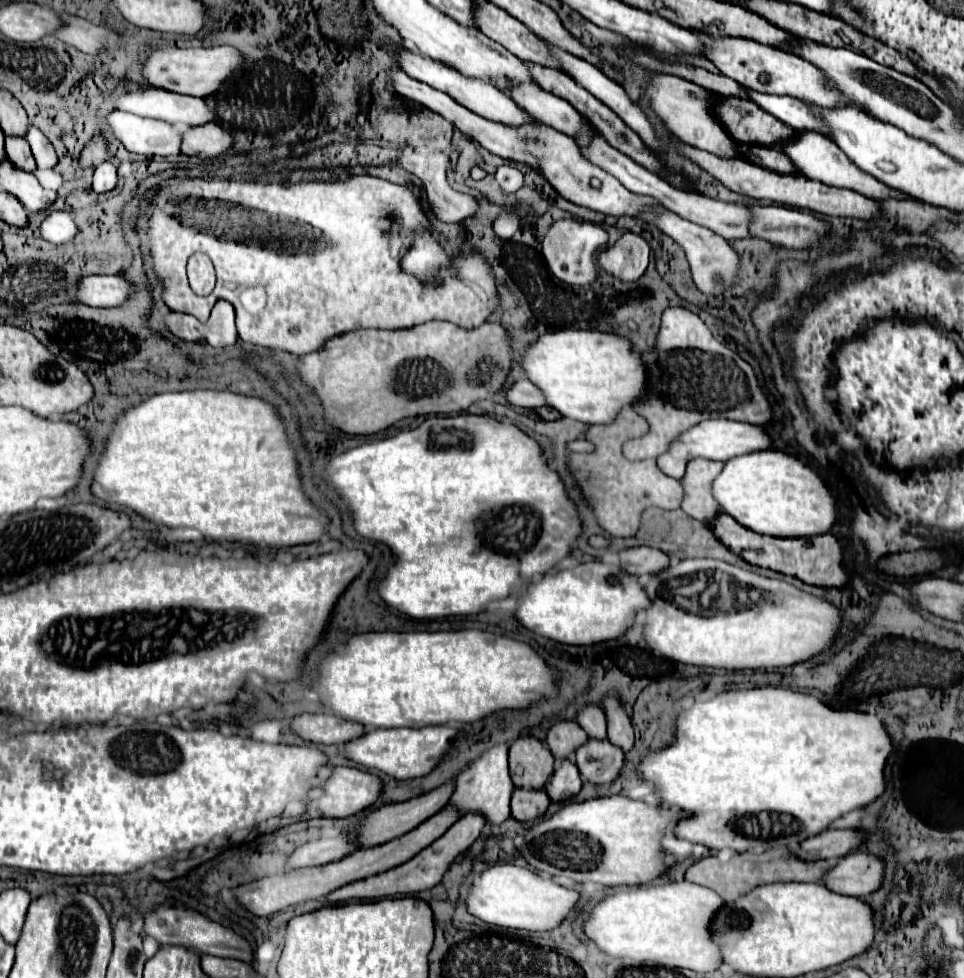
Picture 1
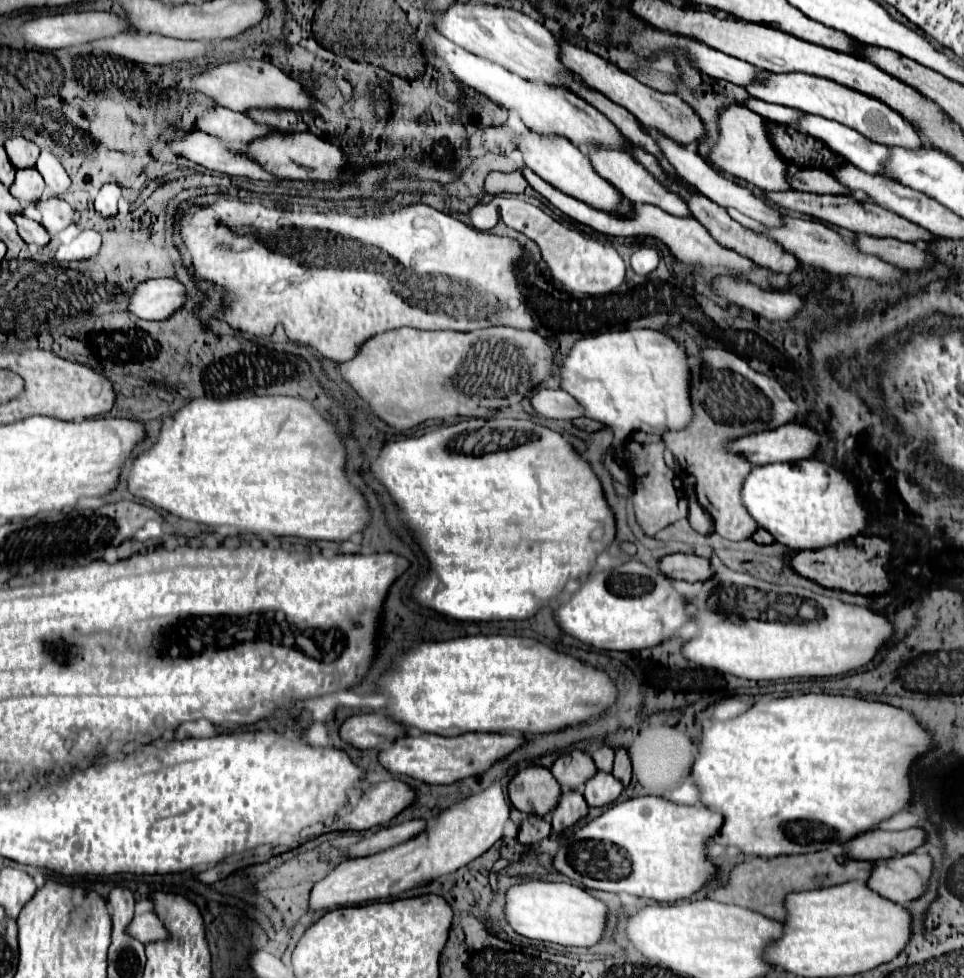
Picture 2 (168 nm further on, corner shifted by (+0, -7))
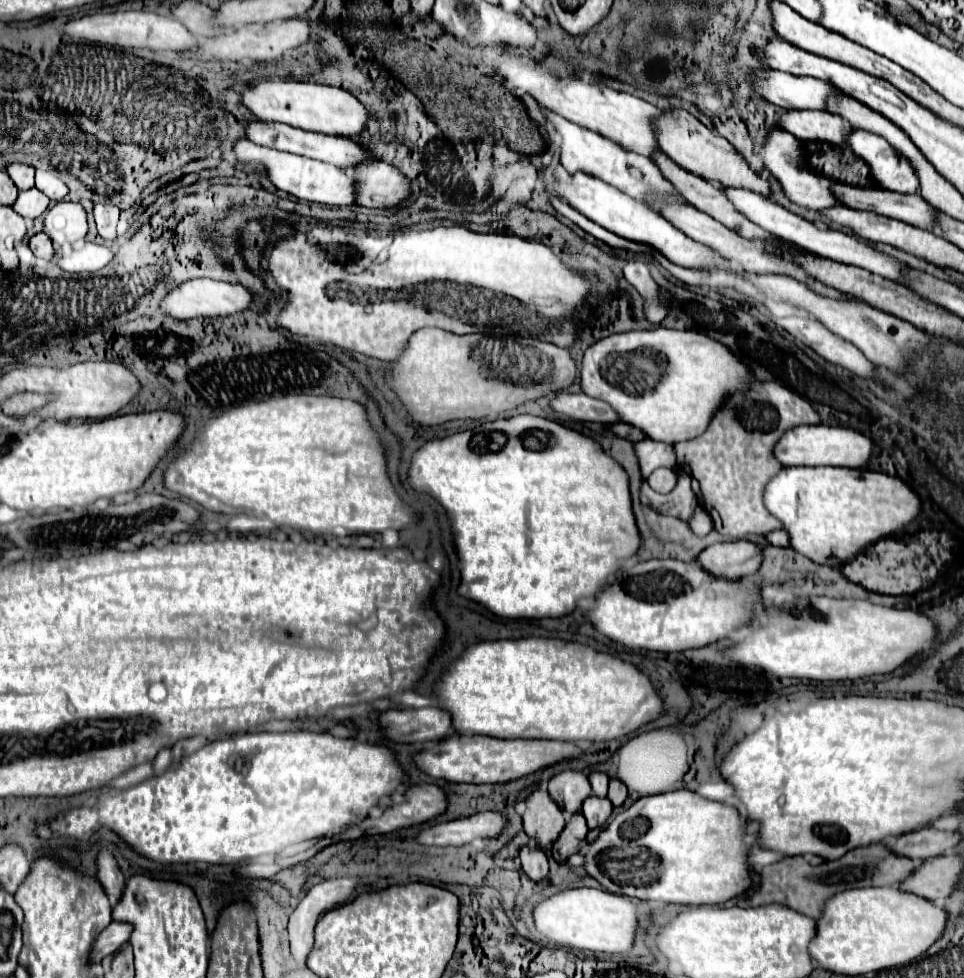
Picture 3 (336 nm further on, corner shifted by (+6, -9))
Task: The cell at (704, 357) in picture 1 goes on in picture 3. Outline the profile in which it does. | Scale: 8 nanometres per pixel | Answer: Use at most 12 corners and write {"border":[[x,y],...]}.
{"border":[[778,383],[732,395],[676,443],[702,507],[732,539],[766,537],[780,435],[822,423]]}

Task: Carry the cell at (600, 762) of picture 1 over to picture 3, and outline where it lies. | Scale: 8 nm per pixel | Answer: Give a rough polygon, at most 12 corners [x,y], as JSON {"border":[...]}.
{"border":[[592,795],[582,805],[590,829],[598,829],[612,813],[608,799]]}

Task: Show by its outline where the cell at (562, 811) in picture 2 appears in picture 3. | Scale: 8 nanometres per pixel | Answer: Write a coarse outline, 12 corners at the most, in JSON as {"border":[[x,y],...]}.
{"border":[[582,813],[572,815],[552,855],[558,863],[566,863],[578,853],[580,843],[588,835]]}

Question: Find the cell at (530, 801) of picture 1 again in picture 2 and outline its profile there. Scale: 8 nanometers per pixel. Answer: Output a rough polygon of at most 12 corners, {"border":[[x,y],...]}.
{"border":[[528,815],[520,823],[518,841],[534,845],[550,835],[544,817]]}

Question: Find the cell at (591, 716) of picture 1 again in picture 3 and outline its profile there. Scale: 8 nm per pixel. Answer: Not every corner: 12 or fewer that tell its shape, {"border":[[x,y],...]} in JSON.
{"border":[[596,771],[590,775],[598,797],[608,793],[608,775]]}

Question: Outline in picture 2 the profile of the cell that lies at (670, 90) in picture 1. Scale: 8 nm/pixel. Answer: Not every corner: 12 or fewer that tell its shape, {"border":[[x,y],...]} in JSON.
{"border":[[742,105],[718,115],[708,161],[766,191],[786,191],[786,163],[766,119]]}

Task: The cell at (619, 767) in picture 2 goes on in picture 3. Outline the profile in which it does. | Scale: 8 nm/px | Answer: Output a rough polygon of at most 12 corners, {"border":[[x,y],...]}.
{"border":[[610,781],[608,799],[620,807],[628,797],[624,783]]}

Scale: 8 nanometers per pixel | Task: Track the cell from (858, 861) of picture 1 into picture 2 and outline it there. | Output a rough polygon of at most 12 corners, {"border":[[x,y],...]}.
{"border":[[932,859],[876,861],[866,887],[898,905],[924,893]]}

